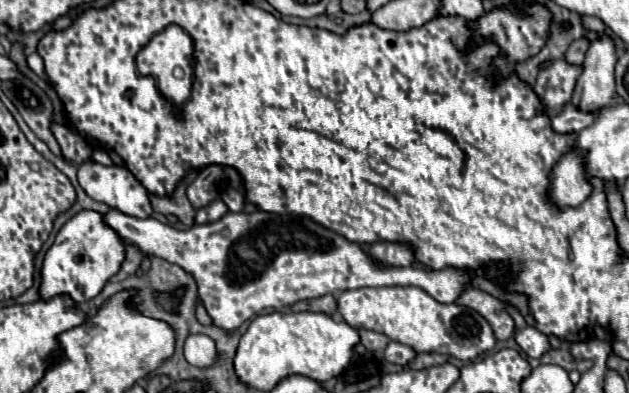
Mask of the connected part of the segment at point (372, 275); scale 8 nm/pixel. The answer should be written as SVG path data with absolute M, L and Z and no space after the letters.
M109 210L103 218L127 246L133 244L143 254L179 264L191 274L207 314L213 324L225 332L237 330L263 308L279 310L299 300L365 286L419 286L437 302L455 302L471 288L477 276L475 270L463 268L423 270L377 264L359 244L303 216L277 216L259 210L253 214L227 212L225 218L209 226L195 224L189 230L175 230L155 218L141 220L121 214L119 210Z

